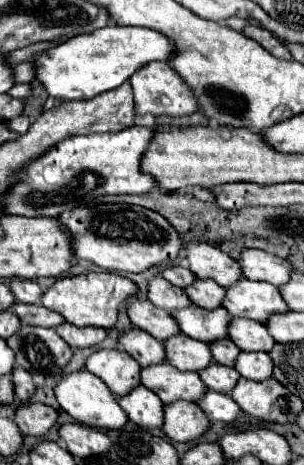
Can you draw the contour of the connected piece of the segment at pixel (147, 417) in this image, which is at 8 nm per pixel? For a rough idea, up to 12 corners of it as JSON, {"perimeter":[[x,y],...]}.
{"perimeter":[[144,385],[116,397],[128,419],[162,427],[162,401]]}

